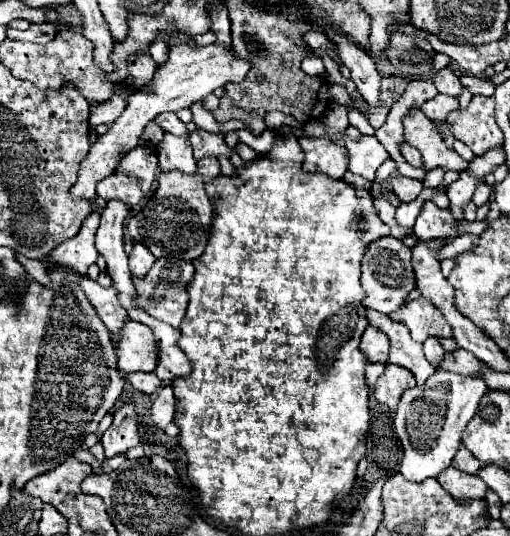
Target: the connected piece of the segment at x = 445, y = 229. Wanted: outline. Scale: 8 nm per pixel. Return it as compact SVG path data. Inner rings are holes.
M427 200L415 220L415 236L419 240L433 240L433 238L455 238L463 234L480 235L487 228L487 222L456 220L449 214L449 208L443 210Z

